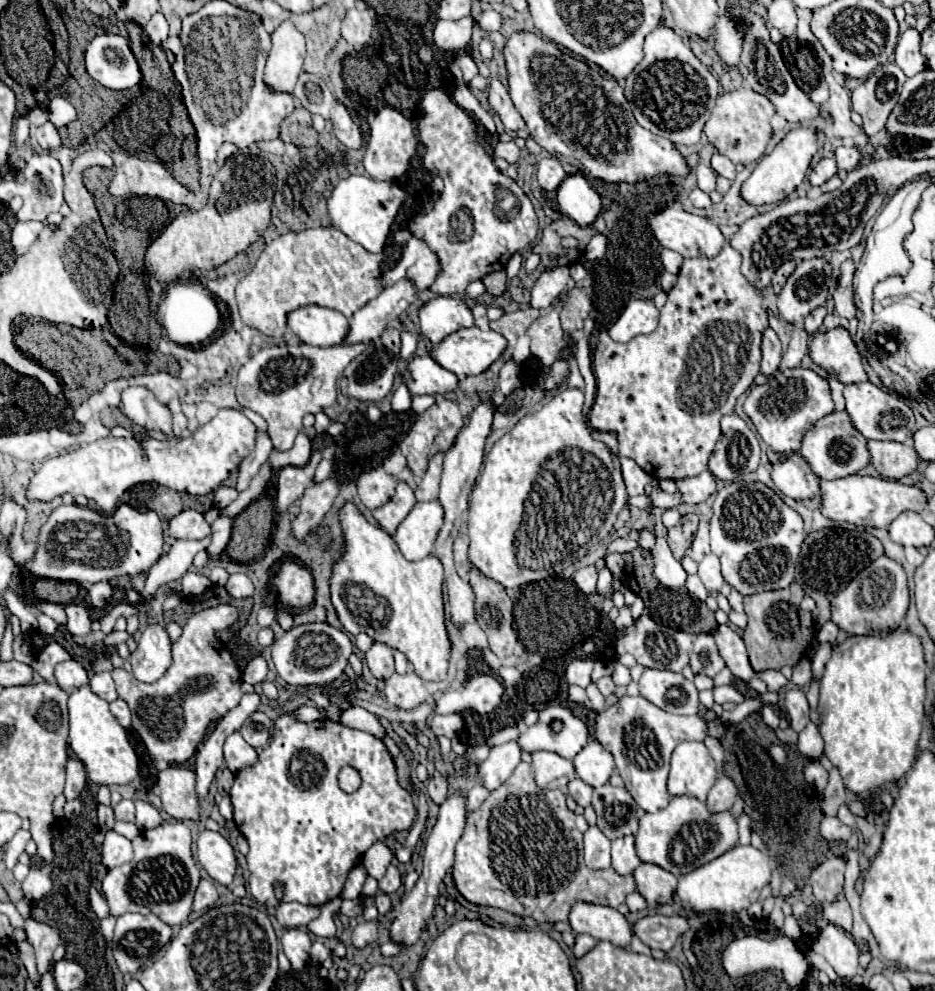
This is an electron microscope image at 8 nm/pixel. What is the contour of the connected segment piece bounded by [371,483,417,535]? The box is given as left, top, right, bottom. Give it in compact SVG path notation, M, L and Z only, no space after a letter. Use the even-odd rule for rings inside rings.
M399 483L395 497L393 497L389 503L385 503L383 507L373 509L371 513L373 513L375 521L377 521L389 535L395 535L399 523L409 515L409 511L413 509L415 503L417 503L417 499L415 499L413 491L411 491L405 483Z

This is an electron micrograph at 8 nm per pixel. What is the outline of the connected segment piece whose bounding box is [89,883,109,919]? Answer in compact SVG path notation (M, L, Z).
M91 883L91 887L89 887L89 903L91 903L91 907L93 907L93 911L97 913L99 919L103 919L103 917L109 915L107 901L105 901L105 897L97 891L97 887L95 887L93 883Z

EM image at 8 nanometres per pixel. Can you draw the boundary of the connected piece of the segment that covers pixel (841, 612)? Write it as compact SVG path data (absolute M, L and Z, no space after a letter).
M887 555L879 557L871 567L863 569L833 601L831 601L831 621L847 631L849 635L889 635L899 629L905 613L909 609L909 589L907 575L899 563Z

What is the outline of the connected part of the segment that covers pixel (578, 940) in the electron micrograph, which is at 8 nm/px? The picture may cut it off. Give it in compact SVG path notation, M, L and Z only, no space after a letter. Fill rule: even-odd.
M577 935L577 937L575 937L573 953L575 953L575 957L583 957L583 955L585 955L587 951L591 951L595 945L597 945L597 941L595 941L591 935Z

